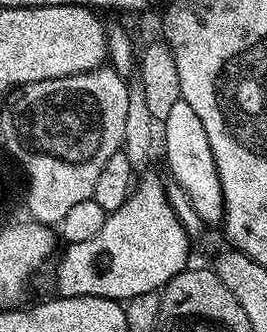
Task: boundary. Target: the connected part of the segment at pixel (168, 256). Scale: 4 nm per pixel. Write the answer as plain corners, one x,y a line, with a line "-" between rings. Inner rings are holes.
152,169
145,170
122,209
107,212
102,229
90,241
69,243
59,252
56,291
60,297
106,297
127,301
139,294
159,292
189,266
190,238
168,200
166,183

